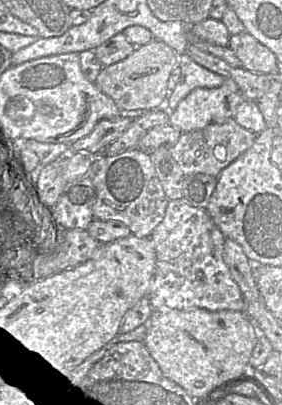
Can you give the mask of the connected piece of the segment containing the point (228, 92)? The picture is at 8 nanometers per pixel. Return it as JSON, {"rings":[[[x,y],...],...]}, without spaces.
{"rings":[[[225,79],[218,88],[196,88],[183,98],[173,111],[169,111],[169,124],[185,133],[204,128],[211,123],[223,123],[233,119],[236,108],[243,100],[232,79]]]}

